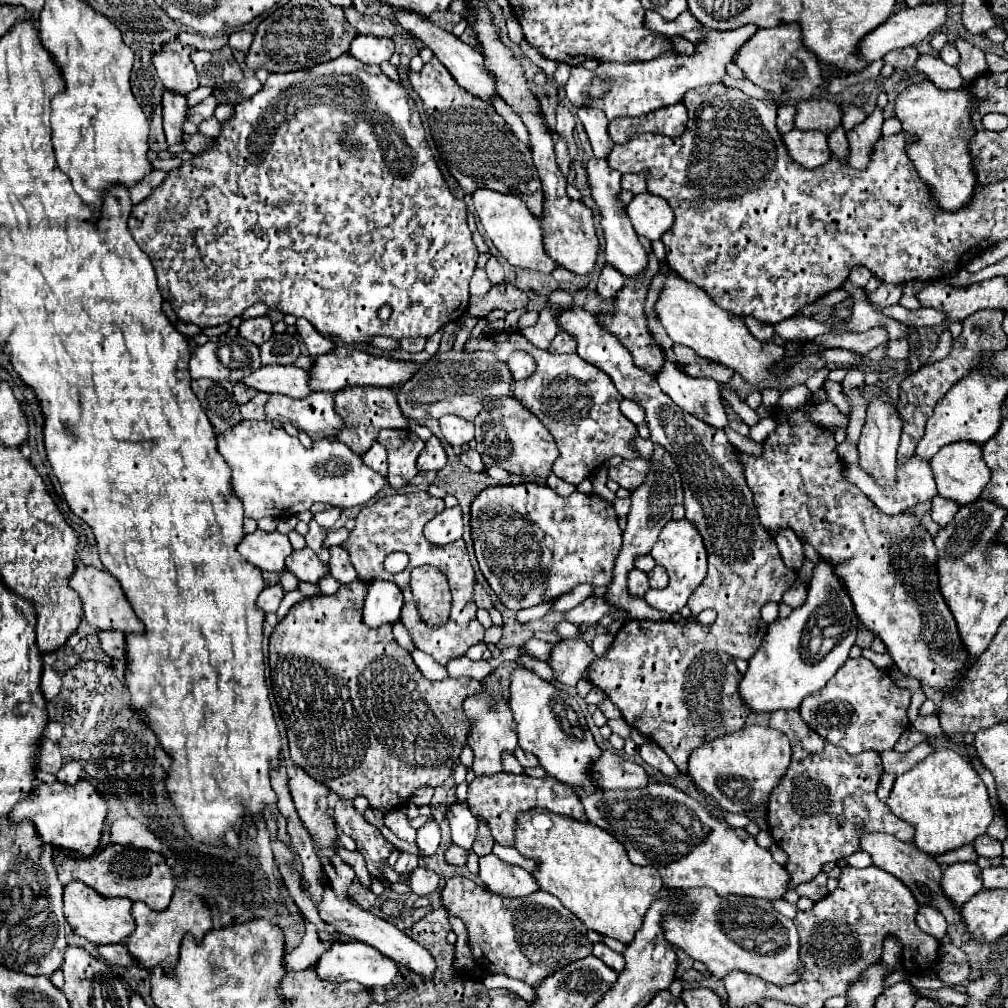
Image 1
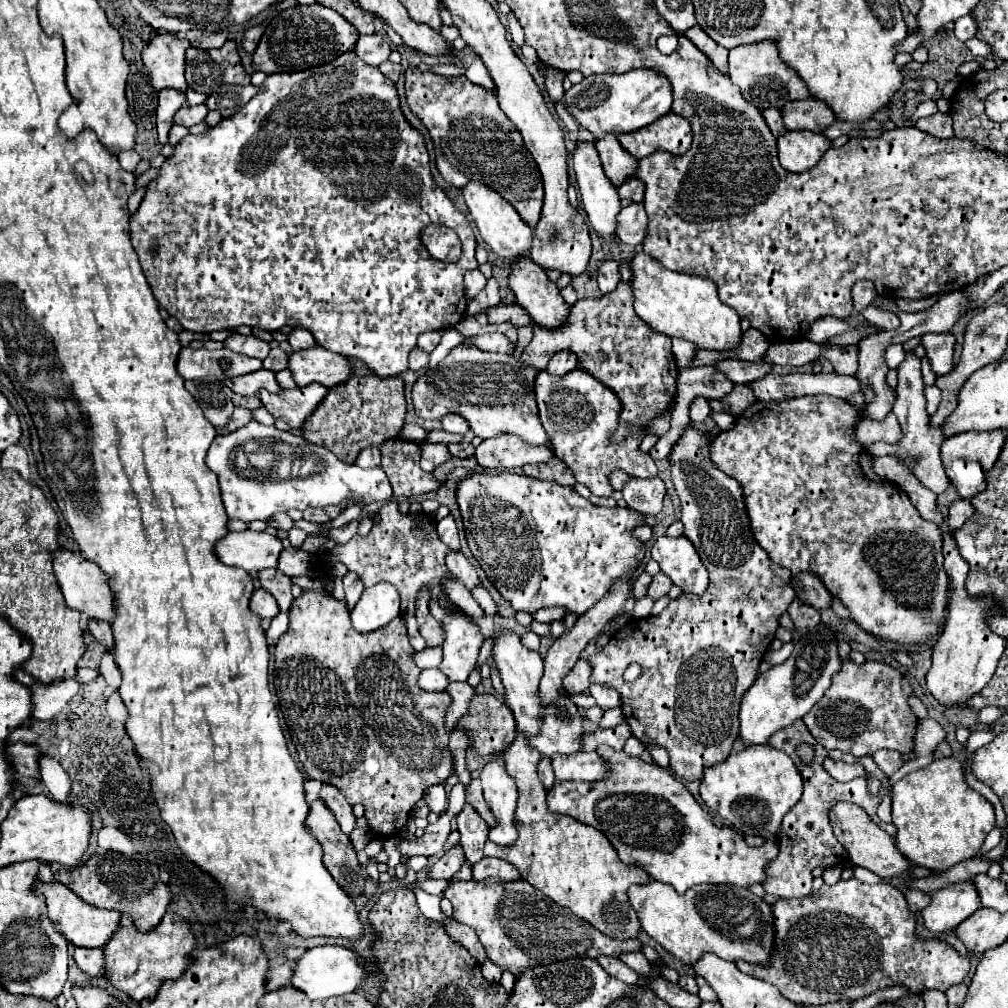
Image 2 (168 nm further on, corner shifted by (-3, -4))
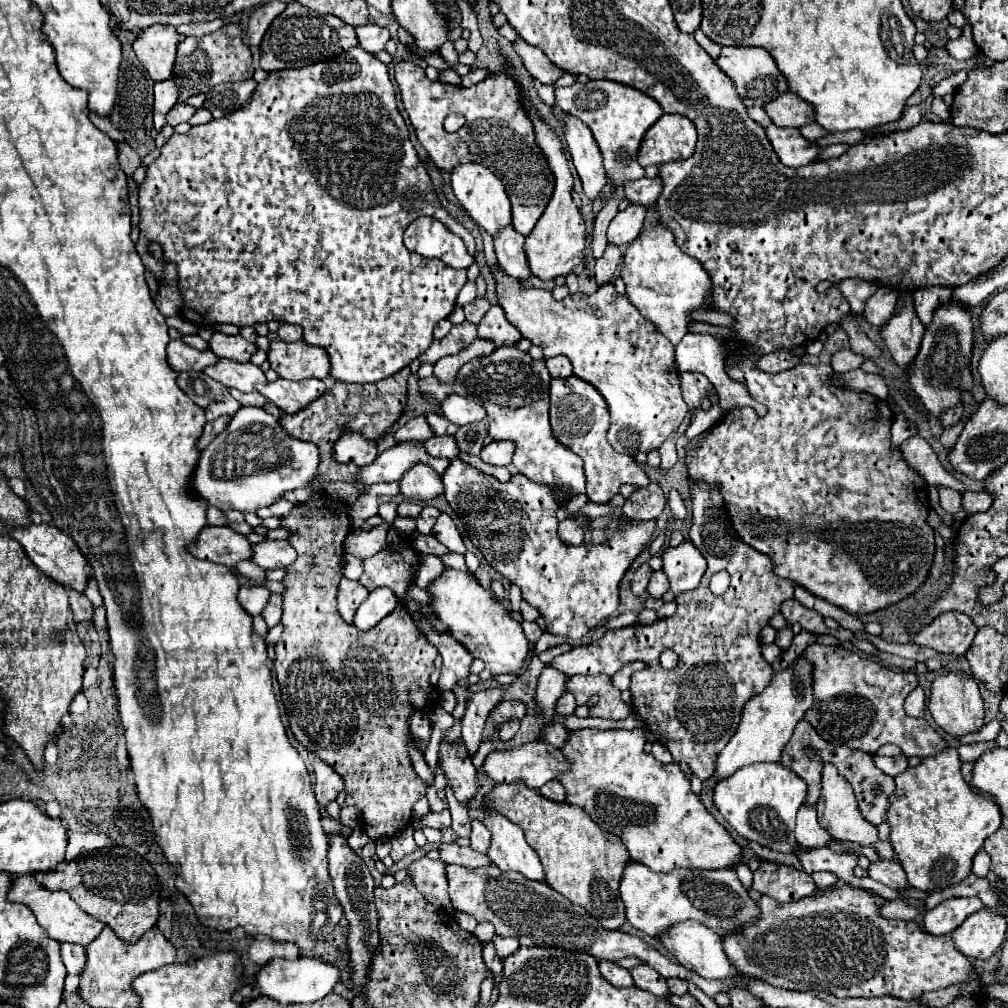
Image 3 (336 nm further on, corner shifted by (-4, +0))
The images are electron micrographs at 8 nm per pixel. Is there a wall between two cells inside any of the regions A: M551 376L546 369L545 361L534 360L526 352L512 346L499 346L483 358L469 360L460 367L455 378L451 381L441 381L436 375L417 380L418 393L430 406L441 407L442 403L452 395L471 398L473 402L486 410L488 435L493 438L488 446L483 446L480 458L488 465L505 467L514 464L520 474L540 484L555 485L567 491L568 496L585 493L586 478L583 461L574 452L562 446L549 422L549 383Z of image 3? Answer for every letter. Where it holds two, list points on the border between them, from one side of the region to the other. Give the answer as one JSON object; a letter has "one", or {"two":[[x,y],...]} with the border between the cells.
{"A":{"two":[[494,439],[507,439],[515,445],[511,462]]}}

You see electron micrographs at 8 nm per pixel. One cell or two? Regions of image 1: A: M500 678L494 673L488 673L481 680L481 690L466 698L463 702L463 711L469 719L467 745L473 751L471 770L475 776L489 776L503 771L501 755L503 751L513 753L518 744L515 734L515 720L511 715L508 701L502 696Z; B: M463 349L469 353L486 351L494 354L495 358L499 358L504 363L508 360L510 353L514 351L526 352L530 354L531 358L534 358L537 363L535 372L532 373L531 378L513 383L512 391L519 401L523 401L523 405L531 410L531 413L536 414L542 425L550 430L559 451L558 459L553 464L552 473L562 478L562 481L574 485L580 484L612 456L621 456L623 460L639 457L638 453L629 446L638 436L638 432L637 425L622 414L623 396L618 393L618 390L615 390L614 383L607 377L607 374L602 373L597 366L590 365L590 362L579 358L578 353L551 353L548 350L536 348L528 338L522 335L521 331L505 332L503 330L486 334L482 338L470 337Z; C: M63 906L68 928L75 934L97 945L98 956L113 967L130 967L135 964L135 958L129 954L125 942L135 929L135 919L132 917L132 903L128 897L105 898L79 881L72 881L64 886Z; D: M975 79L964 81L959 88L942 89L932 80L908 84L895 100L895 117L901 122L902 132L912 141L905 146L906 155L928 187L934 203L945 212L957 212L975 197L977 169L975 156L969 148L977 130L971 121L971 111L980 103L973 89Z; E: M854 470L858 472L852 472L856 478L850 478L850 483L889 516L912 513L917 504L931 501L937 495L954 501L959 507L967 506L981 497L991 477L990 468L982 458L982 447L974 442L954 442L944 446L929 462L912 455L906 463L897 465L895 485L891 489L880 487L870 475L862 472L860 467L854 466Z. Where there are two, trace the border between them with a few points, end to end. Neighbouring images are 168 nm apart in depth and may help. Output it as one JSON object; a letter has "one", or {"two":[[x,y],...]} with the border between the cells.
{"A":"one","B":"one","C":{"two":[[124,944],[107,943],[97,946]]},"D":"one","E":{"two":[[929,462],[934,478],[937,494]]}}

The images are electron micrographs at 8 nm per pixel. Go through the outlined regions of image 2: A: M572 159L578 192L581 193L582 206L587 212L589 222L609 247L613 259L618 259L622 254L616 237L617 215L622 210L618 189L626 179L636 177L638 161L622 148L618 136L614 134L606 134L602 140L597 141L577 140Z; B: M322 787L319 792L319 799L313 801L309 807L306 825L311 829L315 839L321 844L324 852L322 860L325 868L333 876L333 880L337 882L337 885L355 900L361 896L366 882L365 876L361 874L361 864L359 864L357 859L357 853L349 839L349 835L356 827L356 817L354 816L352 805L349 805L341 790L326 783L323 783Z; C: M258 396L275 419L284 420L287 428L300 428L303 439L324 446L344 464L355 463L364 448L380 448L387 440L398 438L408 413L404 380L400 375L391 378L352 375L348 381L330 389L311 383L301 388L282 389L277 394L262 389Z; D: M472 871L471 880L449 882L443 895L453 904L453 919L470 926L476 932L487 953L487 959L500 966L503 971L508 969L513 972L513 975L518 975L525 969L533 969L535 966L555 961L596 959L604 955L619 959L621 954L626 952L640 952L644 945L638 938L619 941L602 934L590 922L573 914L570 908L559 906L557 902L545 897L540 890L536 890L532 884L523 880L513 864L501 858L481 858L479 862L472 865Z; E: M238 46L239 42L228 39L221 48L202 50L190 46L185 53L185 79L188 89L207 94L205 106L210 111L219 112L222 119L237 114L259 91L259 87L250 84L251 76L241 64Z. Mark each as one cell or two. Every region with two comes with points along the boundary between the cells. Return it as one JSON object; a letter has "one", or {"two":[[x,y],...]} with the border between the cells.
{"A":{"two":[[595,141],[594,146],[604,174],[618,188]]},"B":{"two":[[318,799],[332,813],[340,829],[348,835]]},"C":{"two":[[328,389],[322,400],[300,428]]},"D":{"two":[[521,878],[501,880],[496,877],[487,876],[480,880],[472,879]]},"E":{"two":[[249,84],[222,84],[208,95]]}}

